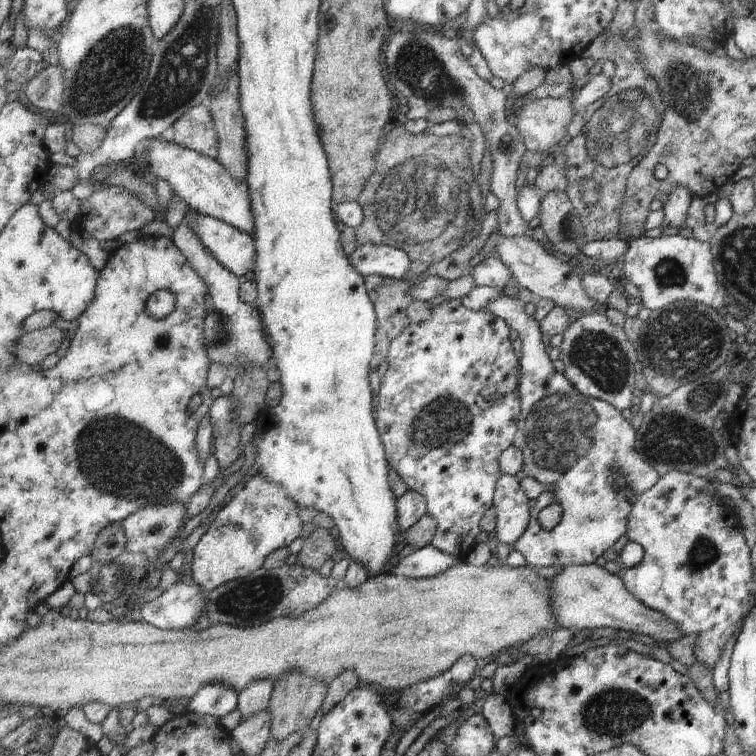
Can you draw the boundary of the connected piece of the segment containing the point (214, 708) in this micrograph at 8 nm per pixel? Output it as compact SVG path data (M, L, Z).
M205 684L188 701L189 710L220 719L238 708L240 693L227 684Z

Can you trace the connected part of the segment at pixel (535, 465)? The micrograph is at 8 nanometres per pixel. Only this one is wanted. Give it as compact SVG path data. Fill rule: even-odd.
M500 294L496 300L488 303L486 309L495 312L497 318L509 323L521 339L520 394L523 412L514 445L523 452L523 471L526 476L533 477L545 486L545 490L537 497L537 502L532 508L532 521L529 523L529 528L524 537L517 542L515 549L535 568L594 563L605 550L615 544L618 538L625 535L626 522L631 510L630 502L616 492L613 486L613 470L619 472L634 495L649 490L649 487L657 482L659 475L635 452L636 431L631 427L630 421L623 419L620 411L608 402L581 394L563 374L553 369L553 360L549 358L547 348L543 345L540 323L527 314L526 304L519 298L508 298ZM553 503L561 507L561 517L556 526L551 531L547 531L541 527L537 516L543 508Z

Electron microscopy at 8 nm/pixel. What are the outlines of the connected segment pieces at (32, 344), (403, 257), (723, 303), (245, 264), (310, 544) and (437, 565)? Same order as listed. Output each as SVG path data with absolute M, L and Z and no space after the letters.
M47 327L24 333L17 345L17 358L21 363L41 365L49 354L55 354L65 340L65 332L57 327Z
M365 244L365 246L358 246L350 258L352 265L362 275L389 276L395 281L404 280L412 263L407 252L389 245Z
M661 235L659 237L641 237L627 243L623 254L622 271L623 281L633 284L638 290L642 306L650 311L657 310L666 304L677 301L689 301L707 308L712 308L725 318L747 318L749 312L741 308L723 290L717 282L713 262L711 262L708 242L696 239L686 239L679 235Z
M191 208L187 213L191 230L225 268L233 271L233 274L240 278L247 272L254 272L257 248L250 234Z
M317 528L305 539L298 553L298 562L318 571L325 562L333 558L335 552L337 552L337 546L329 530Z
M427 545L402 558L390 572L405 578L433 578L451 570L459 561L457 556L445 554L436 546Z

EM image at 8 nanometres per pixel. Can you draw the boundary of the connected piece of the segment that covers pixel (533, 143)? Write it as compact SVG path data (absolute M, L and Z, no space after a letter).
M523 95L523 108L517 108L516 127L524 136L529 151L553 155L553 144L565 136L565 126L571 120L571 102L567 98L529 100Z

